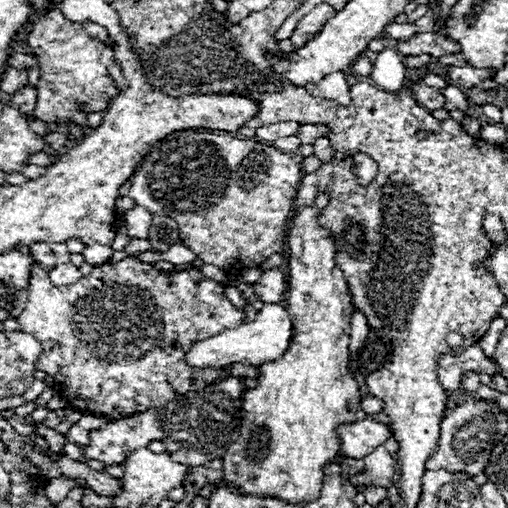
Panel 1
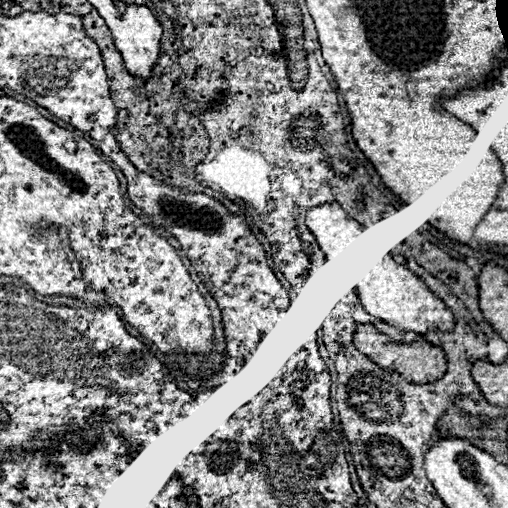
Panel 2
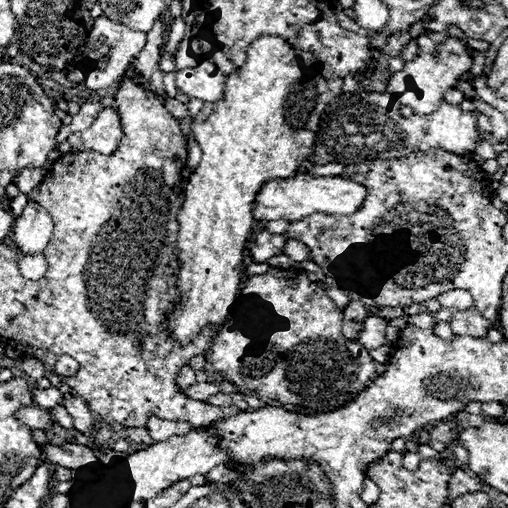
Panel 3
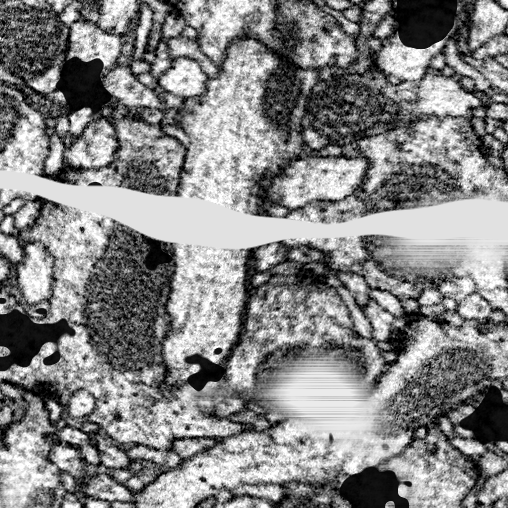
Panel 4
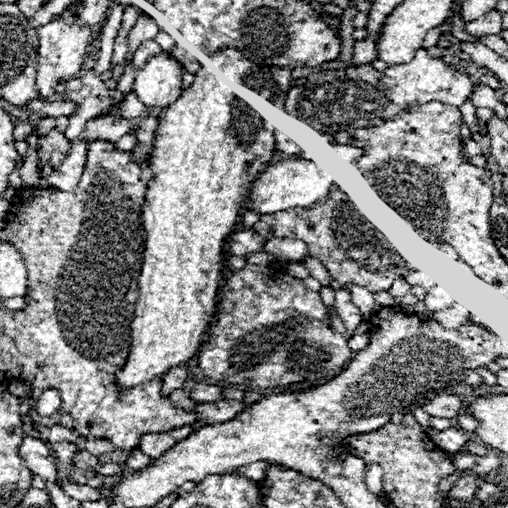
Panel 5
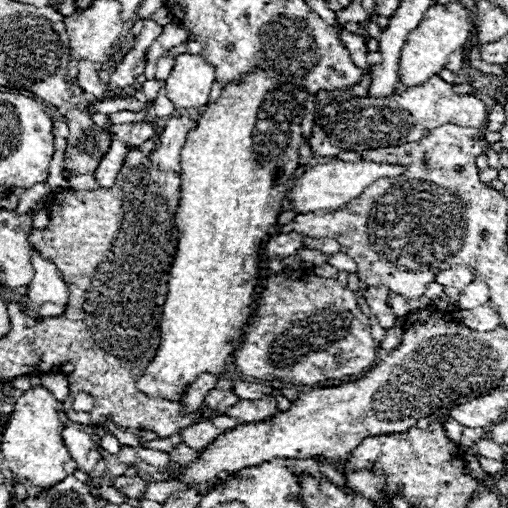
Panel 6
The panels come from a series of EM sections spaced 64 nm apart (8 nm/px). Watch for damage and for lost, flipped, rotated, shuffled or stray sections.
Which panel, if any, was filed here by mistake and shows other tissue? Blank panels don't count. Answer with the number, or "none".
2

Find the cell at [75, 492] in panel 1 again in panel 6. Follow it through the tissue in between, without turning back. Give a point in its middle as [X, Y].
[492, 24]

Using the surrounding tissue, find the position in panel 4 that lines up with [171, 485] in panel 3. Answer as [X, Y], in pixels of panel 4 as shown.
[199, 503]

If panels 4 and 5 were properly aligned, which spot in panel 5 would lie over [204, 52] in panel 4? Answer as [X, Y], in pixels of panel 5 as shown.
[176, 55]

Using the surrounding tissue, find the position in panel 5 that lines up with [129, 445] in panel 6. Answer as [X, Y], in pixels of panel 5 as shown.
[91, 454]

